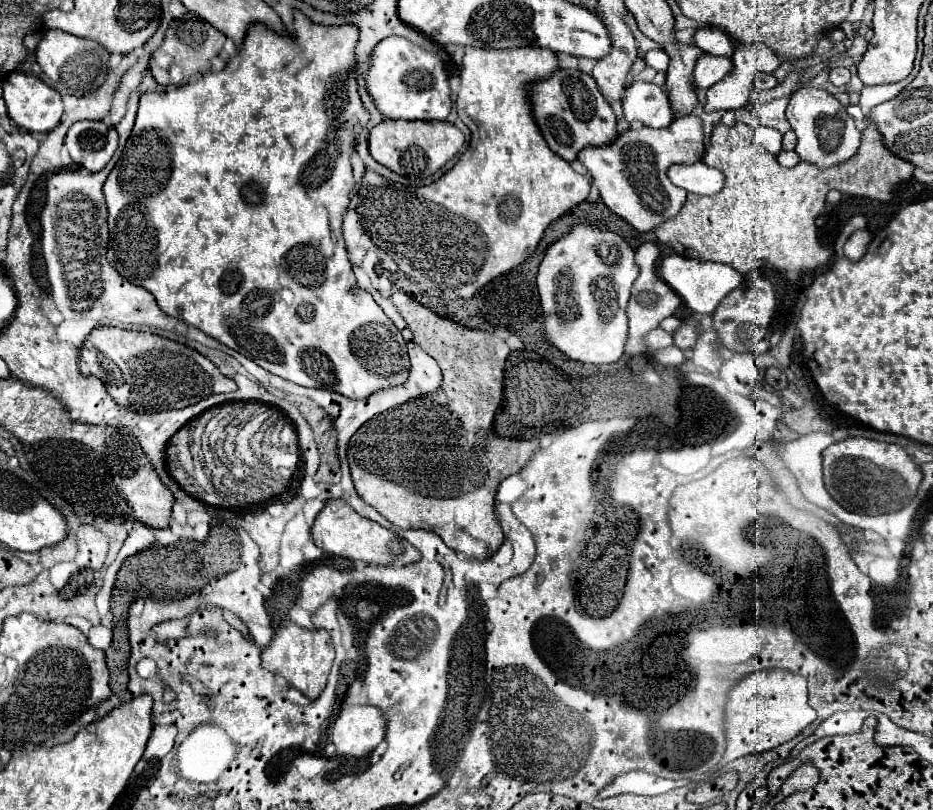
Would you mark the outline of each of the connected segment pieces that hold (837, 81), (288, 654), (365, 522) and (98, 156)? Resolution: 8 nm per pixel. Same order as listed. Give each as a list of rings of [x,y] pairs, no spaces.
[[[837,67],[837,69],[831,69],[831,73],[829,73],[829,79],[831,79],[831,83],[833,83],[833,85],[837,85],[837,87],[843,87],[843,85],[847,85],[847,83],[849,83],[849,77],[851,77],[849,69],[841,69],[841,67]]]
[[[289,623],[273,635],[271,643],[263,649],[261,659],[263,659],[263,667],[281,675],[289,685],[299,689],[309,699],[317,699],[327,685],[327,677],[329,677],[329,671],[335,659],[335,649],[333,649],[333,643],[327,631],[303,629],[295,623]]]
[[[329,499],[325,503],[325,507],[315,517],[311,535],[313,535],[315,545],[319,549],[323,549],[325,553],[347,557],[347,559],[353,559],[353,561],[365,561],[365,563],[371,563],[371,565],[391,565],[395,561],[417,563],[421,559],[419,551],[411,543],[407,543],[397,533],[381,527],[379,523],[359,515],[343,499]]]
[[[77,121],[65,137],[71,159],[93,173],[105,169],[117,149],[117,141],[117,131],[103,121]]]

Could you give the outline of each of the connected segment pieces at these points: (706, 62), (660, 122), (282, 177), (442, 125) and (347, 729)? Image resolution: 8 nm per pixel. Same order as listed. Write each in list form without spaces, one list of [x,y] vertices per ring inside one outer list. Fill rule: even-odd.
[[[701,55],[695,65],[695,85],[701,89],[709,89],[717,81],[721,81],[729,71],[731,71],[731,59],[729,57],[711,57],[711,55]]]
[[[635,81],[627,87],[623,97],[623,115],[629,123],[641,123],[645,127],[667,127],[673,121],[669,99],[655,83]]]
[[[293,11],[293,15],[293,31],[289,33],[277,33],[265,23],[251,23],[243,45],[237,49],[237,55],[227,61],[225,69],[207,71],[195,83],[141,95],[133,133],[127,139],[121,159],[117,161],[103,185],[103,195],[109,209],[107,221],[111,235],[107,259],[125,279],[153,293],[159,307],[167,315],[195,325],[203,333],[249,357],[269,373],[303,387],[331,389],[351,399],[363,399],[377,389],[405,383],[409,375],[409,357],[405,339],[401,337],[393,321],[381,311],[371,293],[357,287],[357,279],[353,275],[341,233],[343,215],[349,209],[351,191],[355,189],[351,173],[351,153],[357,151],[357,137],[369,121],[369,111],[363,107],[363,101],[359,97],[355,71],[355,47],[359,43],[359,27],[355,23],[313,23],[301,11]],[[377,333],[385,333],[385,339],[375,339],[375,353],[369,353],[367,347],[363,347],[363,337],[367,339],[367,335]]]
[[[381,121],[371,129],[369,151],[383,167],[407,179],[435,175],[451,157],[457,155],[465,135],[447,121]]]
[[[355,705],[349,709],[343,709],[337,717],[337,721],[331,727],[331,741],[337,747],[337,755],[349,755],[349,757],[363,757],[371,753],[385,737],[385,717],[379,707],[371,705]]]

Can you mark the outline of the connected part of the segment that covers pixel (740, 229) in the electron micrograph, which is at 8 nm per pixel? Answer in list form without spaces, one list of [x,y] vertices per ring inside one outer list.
[[[747,123],[713,127],[711,145],[703,161],[725,173],[725,187],[719,195],[687,195],[679,215],[655,229],[657,241],[683,257],[717,261],[731,267],[751,267],[751,259],[767,259],[789,277],[829,265],[833,253],[817,237],[815,219],[823,211],[825,195],[837,189],[847,195],[887,201],[893,191],[913,177],[915,167],[893,155],[883,145],[875,123],[861,131],[857,153],[829,169],[801,161],[797,167],[781,167],[777,157],[753,143],[753,129]]]

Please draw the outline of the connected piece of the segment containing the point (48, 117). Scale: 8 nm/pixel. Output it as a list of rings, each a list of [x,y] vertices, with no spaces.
[[[13,71],[11,75],[7,75],[7,79],[3,81],[3,99],[7,103],[7,111],[9,117],[23,129],[27,129],[29,133],[33,131],[51,131],[59,125],[61,115],[63,115],[63,101],[61,95],[49,87],[45,81],[41,81],[39,77],[31,75],[31,73],[23,73],[23,71]]]

